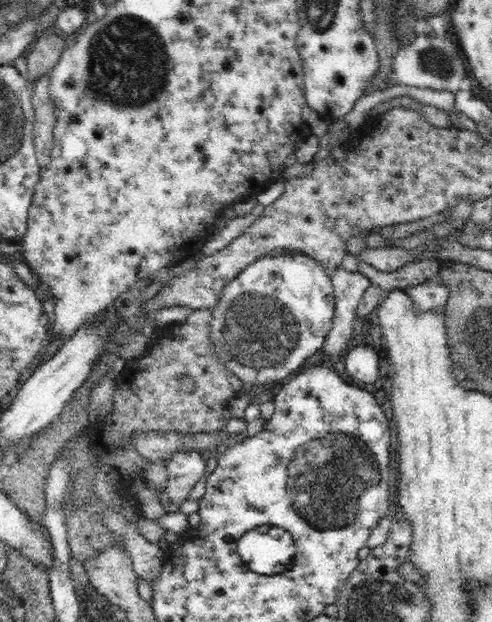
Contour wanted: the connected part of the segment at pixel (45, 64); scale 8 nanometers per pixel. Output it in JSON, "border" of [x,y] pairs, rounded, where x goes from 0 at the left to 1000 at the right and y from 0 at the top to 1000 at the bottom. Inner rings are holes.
{"border":[[[81,55],[57,90],[57,132],[73,132],[85,122],[98,122],[126,93],[134,74],[142,71],[126,58]]]}

